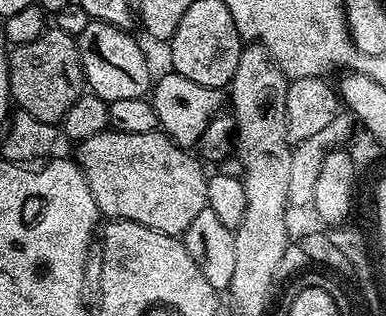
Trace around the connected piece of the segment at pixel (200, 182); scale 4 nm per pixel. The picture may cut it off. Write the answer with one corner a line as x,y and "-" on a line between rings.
108,129
97,133
97,137
89,137
78,144
77,151
77,162
89,185
89,193
93,193
93,201
97,205
99,215
108,215
108,220
133,221
137,225
157,229
157,233
179,237
189,229
197,213
208,210
209,175
208,172
203,172
204,164
190,150
178,147
162,130
156,129
149,133
121,133

